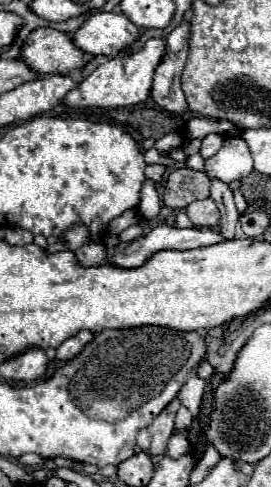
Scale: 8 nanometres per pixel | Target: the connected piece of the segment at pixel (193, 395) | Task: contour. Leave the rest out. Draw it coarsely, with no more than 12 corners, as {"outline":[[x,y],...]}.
{"outline":[[203,379],[185,381],[177,397],[195,417],[201,409]]}

